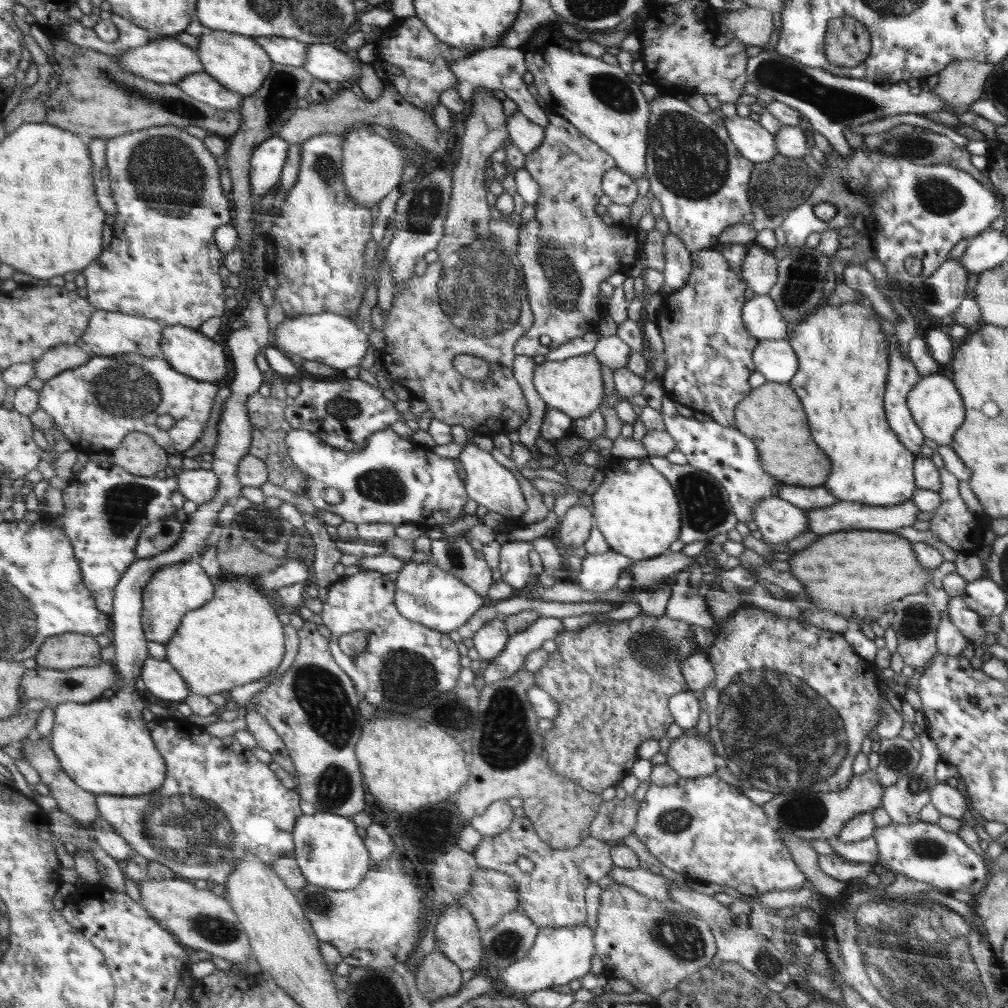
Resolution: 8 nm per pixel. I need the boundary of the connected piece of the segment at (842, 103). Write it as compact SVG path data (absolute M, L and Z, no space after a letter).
M766 49L748 58L747 76L758 92L772 96L775 101L799 110L812 124L813 130L830 141L835 152L844 159L852 157L853 148L845 140L844 128L860 126L896 116L896 114L922 114L948 107L938 94L932 94L923 85L920 94L911 94L905 82L887 86L857 78L848 78L826 72L820 67L806 66L800 61Z

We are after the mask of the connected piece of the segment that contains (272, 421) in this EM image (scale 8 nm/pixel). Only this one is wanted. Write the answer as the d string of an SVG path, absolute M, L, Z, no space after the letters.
M256 392L246 399L246 410L248 410L248 421L252 429L252 442L250 443L249 454L264 461L268 471L268 482L280 488L286 488L294 493L306 493L306 478L296 466L288 454L288 447L285 443L286 435L291 429L290 424L285 420L285 401L278 401L276 398L264 397Z

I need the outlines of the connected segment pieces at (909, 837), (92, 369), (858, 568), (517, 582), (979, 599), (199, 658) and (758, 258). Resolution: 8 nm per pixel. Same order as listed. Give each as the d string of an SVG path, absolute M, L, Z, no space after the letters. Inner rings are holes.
M918 821L904 826L890 822L874 830L870 838L876 846L876 854L886 860L890 871L900 872L907 877L934 885L949 893L954 890L975 896L984 890L988 876L988 859L968 847L957 833L946 832L936 823Z
M138 352L118 355L95 355L84 366L63 372L55 379L45 382L40 390L41 408L55 419L57 429L70 440L77 451L90 455L109 453L120 448L132 432L152 435L171 454L184 455L202 440L209 428L216 398L220 392L218 383L192 378L170 364L165 358L148 358ZM169 414L176 420L171 429L158 428L158 418Z
M842 530L820 535L806 548L794 552L788 563L790 573L804 585L814 605L858 625L870 625L884 614L884 604L922 593L926 584L932 583L933 570L918 563L912 544L895 531Z
M506 540L501 546L499 561L501 580L513 586L518 592L530 580L528 553L533 548L532 542Z
M982 576L966 584L962 599L972 610L984 618L1002 614L1006 608L1007 600L1004 591L994 580Z
M232 579L220 585L216 598L198 610L188 612L183 627L172 642L166 645L167 660L184 675L191 690L198 695L228 695L228 692L254 680L265 679L272 671L282 666L286 650L286 628L254 586Z
M748 245L748 252L742 264L742 278L748 284L748 289L755 295L769 294L779 278L778 260L768 254L764 247L752 248Z

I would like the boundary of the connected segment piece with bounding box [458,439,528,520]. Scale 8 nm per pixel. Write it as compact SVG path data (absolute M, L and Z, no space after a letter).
M468 439L468 443L464 445L458 459L466 472L468 496L480 505L482 511L492 510L501 514L506 520L520 518L524 512L528 512L526 498L520 490L518 478L508 468L498 464L488 452L480 450L472 439Z

